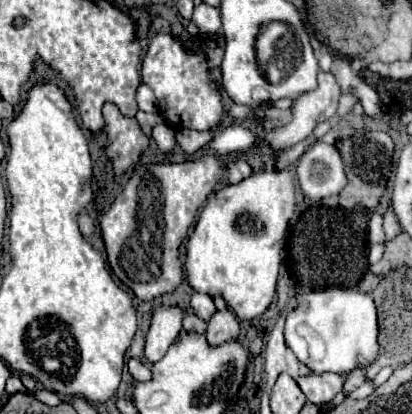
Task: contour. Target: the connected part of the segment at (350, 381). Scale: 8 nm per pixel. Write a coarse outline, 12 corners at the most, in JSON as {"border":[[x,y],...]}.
{"border":[[365,369],[353,371],[345,379],[343,393],[345,397],[363,385]]}

